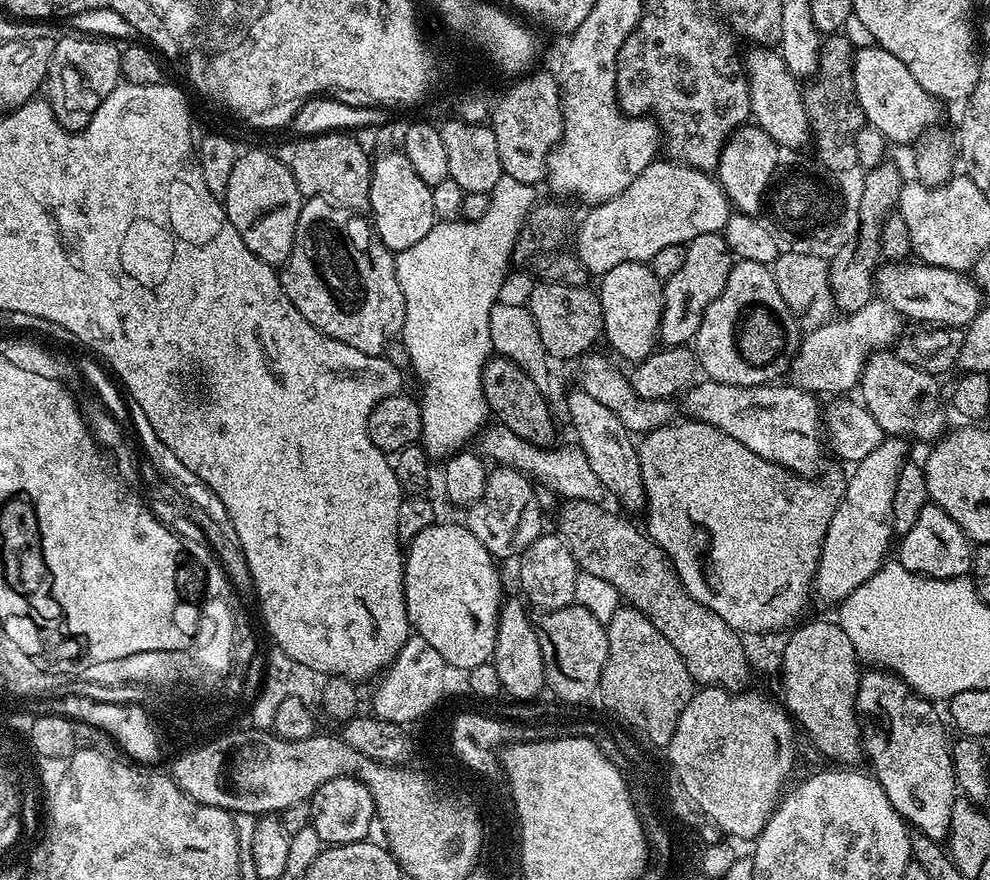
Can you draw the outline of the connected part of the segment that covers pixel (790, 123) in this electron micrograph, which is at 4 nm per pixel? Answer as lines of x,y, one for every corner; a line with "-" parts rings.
756,46
751,50
748,64
746,60
746,75
755,127
766,130
781,149
804,148
807,144
809,147
813,143
812,127
806,114
801,81
788,69
779,51
768,46

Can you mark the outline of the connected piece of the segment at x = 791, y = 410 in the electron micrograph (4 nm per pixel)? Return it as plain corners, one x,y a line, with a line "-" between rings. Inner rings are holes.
707,378
693,383
683,393
684,408
693,420
714,426
730,438
742,442
746,450
764,454
772,464
791,466
802,474
821,470
824,444
820,441
822,404
813,393
791,382
773,382
758,386
730,386

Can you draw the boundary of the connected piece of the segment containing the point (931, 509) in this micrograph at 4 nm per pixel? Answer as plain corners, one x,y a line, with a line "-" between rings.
929,502
925,506
922,514
918,514
914,526
910,526
910,530
903,533
899,540
898,563
914,574
939,580
953,580
959,576
967,577
972,571
973,541
960,529
958,522
954,522
954,518
946,514
946,510
934,503

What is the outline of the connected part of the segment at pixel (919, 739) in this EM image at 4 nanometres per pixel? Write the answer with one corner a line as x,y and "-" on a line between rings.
868,670
861,675
856,691
856,715
860,717
860,739
864,746
864,756
872,763
871,775
882,786
890,806
919,835
928,836
937,842
947,837
950,828
950,814
954,802
958,799
958,787
955,766
949,741
944,741
944,732
932,713
933,705
900,679
895,672

